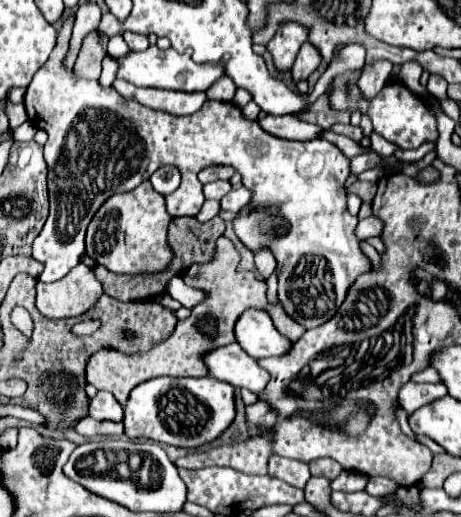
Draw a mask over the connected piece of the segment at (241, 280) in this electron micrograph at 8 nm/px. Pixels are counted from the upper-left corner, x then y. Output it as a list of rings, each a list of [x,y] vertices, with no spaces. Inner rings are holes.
[[[220,237],[216,241],[216,253],[214,253],[212,261],[194,263],[180,275],[186,285],[196,287],[206,293],[206,299],[200,305],[192,307],[190,317],[184,321],[178,321],[174,333],[144,355],[124,357],[120,351],[110,349],[110,347],[98,349],[86,365],[86,381],[92,383],[96,389],[102,387],[102,389],[110,391],[124,405],[126,395],[130,395],[130,391],[146,379],[152,379],[158,375],[204,377],[206,367],[202,367],[200,355],[214,347],[222,347],[222,345],[228,345],[234,341],[234,315],[242,315],[242,311],[246,311],[246,307],[258,307],[258,309],[268,311],[268,315],[274,319],[276,329],[286,339],[292,339],[292,341],[300,339],[306,329],[302,329],[298,323],[294,323],[294,319],[290,319],[282,311],[282,305],[274,305],[274,307],[268,305],[266,303],[266,283],[262,279],[256,279],[254,273],[238,273],[236,271],[238,261],[240,261],[240,255],[236,253],[234,245],[226,237]]]

